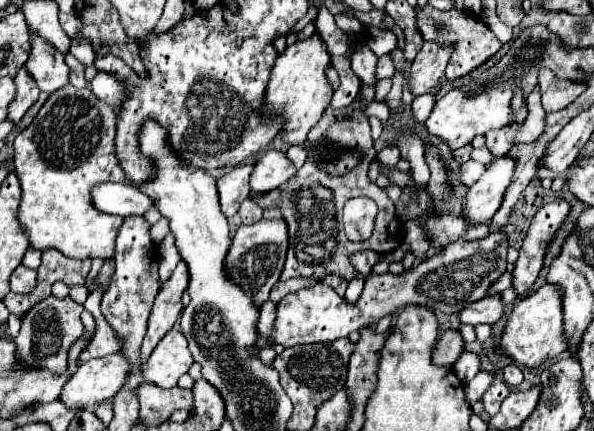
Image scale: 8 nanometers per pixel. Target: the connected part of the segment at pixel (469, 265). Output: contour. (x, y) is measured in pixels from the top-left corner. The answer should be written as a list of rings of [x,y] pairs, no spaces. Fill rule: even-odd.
[[[491,233],[481,241],[455,241],[439,251],[435,257],[421,261],[417,267],[403,275],[371,275],[365,279],[365,289],[355,305],[349,305],[331,287],[315,283],[299,289],[277,305],[277,319],[273,339],[283,347],[295,347],[301,343],[327,343],[339,337],[347,337],[351,331],[359,331],[367,325],[375,325],[383,315],[397,311],[405,305],[425,305],[433,311],[455,315],[467,305],[483,299],[491,283],[507,267],[507,235]]]

